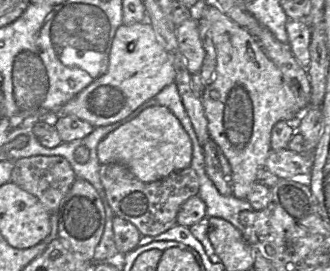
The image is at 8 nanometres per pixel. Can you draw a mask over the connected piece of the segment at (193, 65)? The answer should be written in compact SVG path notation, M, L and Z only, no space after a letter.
M188 19L177 26L177 39L186 65L191 74L200 73L205 49L200 38L199 23L194 19Z

